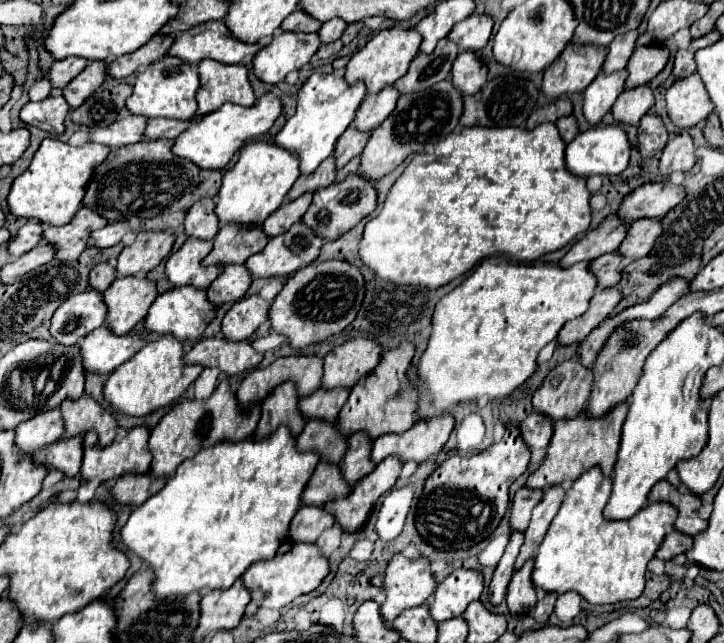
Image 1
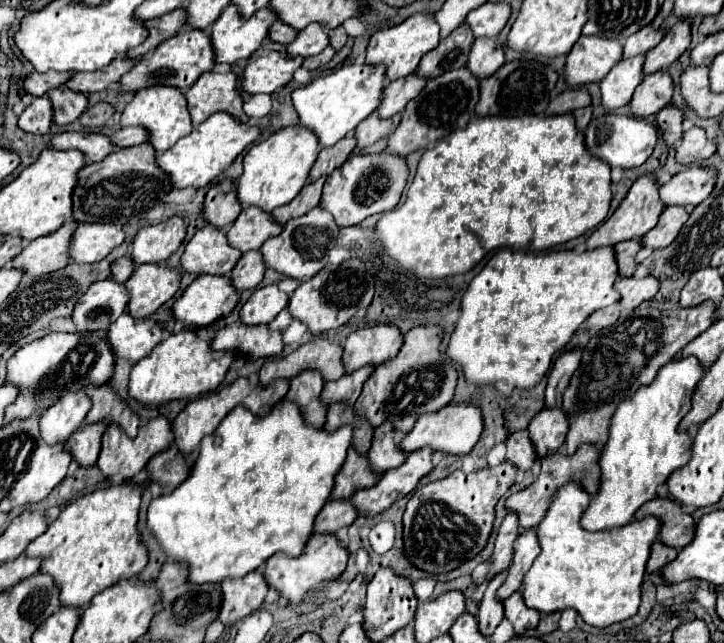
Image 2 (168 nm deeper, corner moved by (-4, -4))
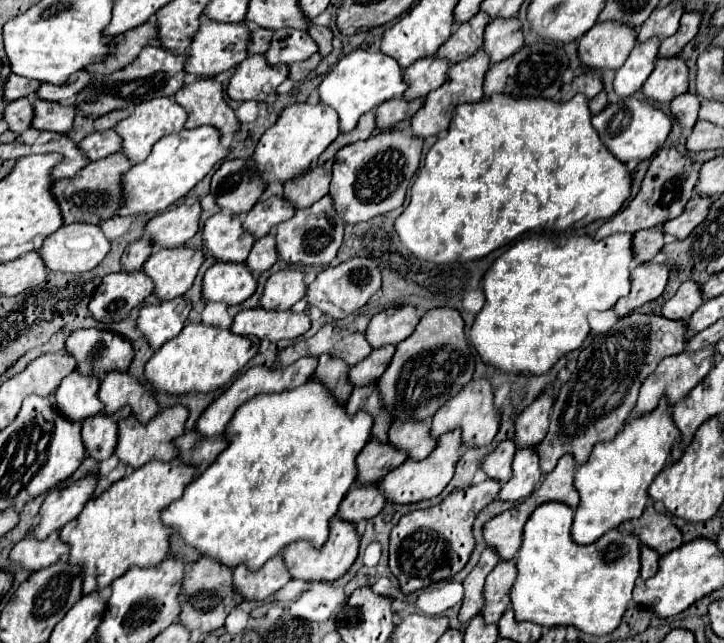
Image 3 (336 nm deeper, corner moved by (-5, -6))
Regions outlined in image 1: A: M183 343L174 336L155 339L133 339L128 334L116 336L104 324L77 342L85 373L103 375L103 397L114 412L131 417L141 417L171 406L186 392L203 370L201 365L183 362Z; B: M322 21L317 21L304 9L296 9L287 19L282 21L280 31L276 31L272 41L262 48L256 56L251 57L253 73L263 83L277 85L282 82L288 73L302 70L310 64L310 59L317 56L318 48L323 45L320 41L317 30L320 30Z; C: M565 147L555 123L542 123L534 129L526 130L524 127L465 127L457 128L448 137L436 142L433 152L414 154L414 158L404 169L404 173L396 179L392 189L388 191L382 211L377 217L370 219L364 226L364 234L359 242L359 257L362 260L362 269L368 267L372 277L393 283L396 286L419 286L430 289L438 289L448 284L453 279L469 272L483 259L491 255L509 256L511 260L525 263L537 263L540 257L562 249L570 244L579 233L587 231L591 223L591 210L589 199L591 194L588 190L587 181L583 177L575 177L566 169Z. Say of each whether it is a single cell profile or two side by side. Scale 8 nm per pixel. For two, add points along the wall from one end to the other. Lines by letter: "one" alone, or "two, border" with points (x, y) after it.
A: two, border (146, 340), (136, 352), (105, 377)
B: two, border (280, 31), (298, 31), (316, 32)
C: one

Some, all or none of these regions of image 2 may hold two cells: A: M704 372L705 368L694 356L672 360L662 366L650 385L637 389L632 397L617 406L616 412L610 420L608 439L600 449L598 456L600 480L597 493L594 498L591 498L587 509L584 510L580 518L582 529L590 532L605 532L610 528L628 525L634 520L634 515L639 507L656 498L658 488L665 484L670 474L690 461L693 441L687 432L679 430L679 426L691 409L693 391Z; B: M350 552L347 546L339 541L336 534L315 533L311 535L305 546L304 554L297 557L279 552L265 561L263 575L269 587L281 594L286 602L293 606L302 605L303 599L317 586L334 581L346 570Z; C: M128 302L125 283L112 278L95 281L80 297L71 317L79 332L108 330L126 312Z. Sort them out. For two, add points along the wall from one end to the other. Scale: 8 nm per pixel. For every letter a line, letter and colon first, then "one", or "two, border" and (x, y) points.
A: one
B: one
C: one

